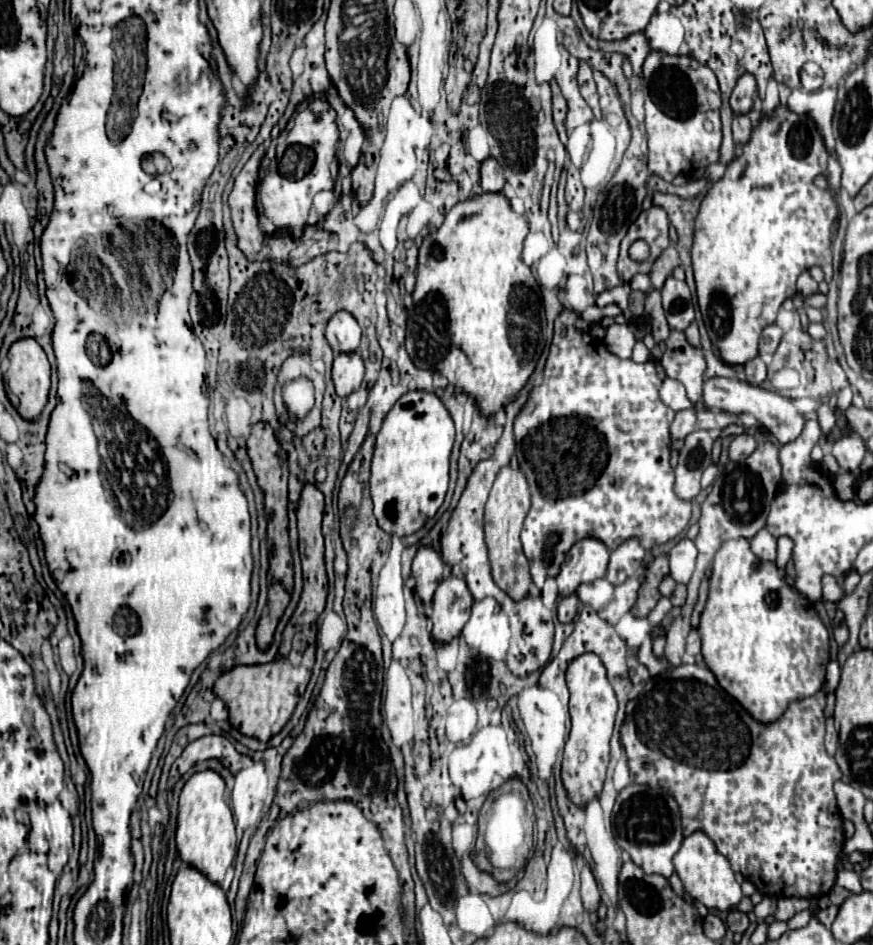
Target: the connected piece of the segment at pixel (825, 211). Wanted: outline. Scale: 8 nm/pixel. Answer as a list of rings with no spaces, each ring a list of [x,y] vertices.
[[[779,105],[771,118],[763,118],[753,129],[743,151],[727,165],[725,175],[715,181],[703,197],[695,219],[691,249],[697,299],[707,333],[719,347],[721,359],[731,365],[745,365],[749,359],[757,357],[761,331],[775,323],[781,303],[795,295],[795,281],[805,269],[819,265],[825,273],[825,281],[829,283],[833,279],[829,237],[837,217],[837,205],[831,193],[815,185],[815,177],[823,175],[827,169],[829,153],[821,131],[809,115],[799,115],[787,105]]]

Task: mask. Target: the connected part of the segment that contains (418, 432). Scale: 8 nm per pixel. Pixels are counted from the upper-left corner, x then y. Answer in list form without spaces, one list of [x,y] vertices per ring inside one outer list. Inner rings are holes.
[[[409,391],[395,403],[377,435],[371,463],[371,497],[381,529],[395,535],[411,535],[437,513],[447,493],[453,441],[453,419],[435,393]]]

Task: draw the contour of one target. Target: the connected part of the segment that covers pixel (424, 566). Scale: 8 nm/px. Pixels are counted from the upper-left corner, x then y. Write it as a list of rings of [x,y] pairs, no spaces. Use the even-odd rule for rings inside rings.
[[[433,547],[417,549],[411,575],[415,579],[415,589],[425,605],[431,603],[433,593],[443,579],[443,571],[445,571],[445,563],[443,563],[443,557],[439,551],[435,551]]]

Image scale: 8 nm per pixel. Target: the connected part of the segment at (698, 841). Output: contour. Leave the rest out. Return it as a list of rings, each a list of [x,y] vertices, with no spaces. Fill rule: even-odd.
[[[701,831],[689,835],[689,837],[683,841],[679,853],[677,853],[675,859],[673,859],[673,865],[675,865],[675,871],[677,871],[679,879],[683,881],[685,891],[687,891],[693,899],[701,901],[707,909],[729,911],[729,909],[737,907],[737,903],[739,903],[741,897],[743,897],[741,887],[739,887],[739,883],[735,881],[735,875],[733,875],[733,871],[731,871],[729,861],[727,861],[721,853],[717,853],[715,843],[713,843],[705,833],[701,833]]]

